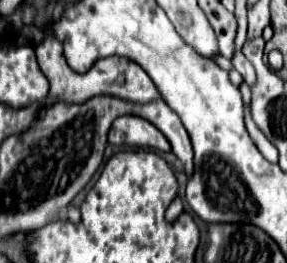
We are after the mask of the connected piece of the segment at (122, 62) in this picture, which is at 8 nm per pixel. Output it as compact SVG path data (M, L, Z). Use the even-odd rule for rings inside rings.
M47 33L45 39L37 45L37 61L39 61L41 71L45 73L45 77L51 83L49 97L57 97L67 103L83 103L85 99L91 99L91 95L115 95L115 97L135 101L135 103L147 103L147 101L159 99L159 91L153 85L153 81L149 79L149 75L137 63L133 63L125 57L99 59L85 75L71 71L71 67L65 61L65 55L63 55L63 45L51 33Z

